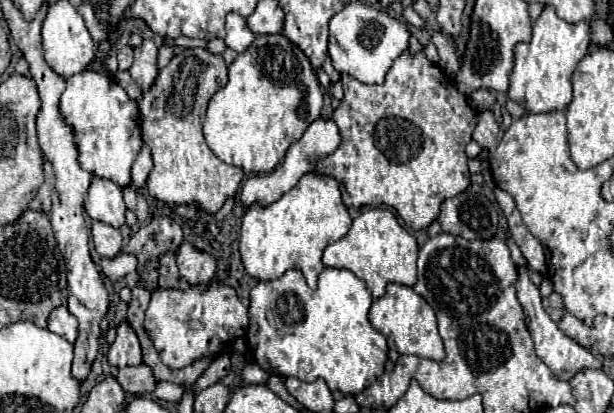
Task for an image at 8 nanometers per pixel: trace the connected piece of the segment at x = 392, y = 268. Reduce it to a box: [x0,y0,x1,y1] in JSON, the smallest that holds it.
[324,208,418,298]

